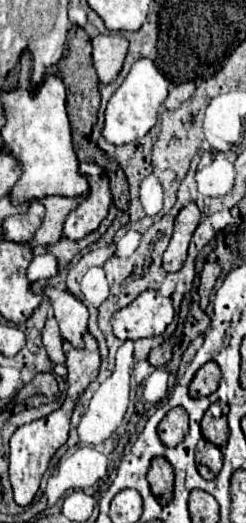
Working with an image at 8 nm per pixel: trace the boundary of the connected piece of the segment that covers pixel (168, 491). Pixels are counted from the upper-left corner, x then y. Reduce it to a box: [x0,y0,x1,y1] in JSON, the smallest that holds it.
[148,457,174,505]

